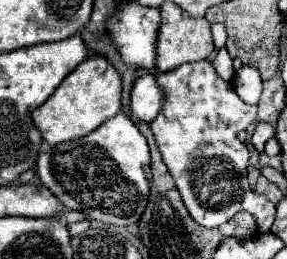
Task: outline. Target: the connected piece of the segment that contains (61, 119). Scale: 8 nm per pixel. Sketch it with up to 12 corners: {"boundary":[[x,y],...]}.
{"boundary":[[88,59],[32,113],[48,145],[120,111],[122,75]]}

